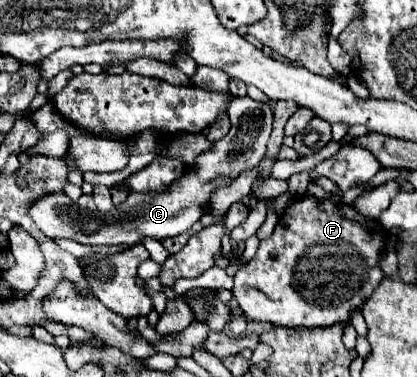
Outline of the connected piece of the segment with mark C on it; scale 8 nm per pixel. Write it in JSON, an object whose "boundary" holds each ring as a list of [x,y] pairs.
{"boundary":[[[232,97],[230,107],[230,131],[182,173],[182,177],[170,183],[162,193],[130,193],[118,209],[108,213],[92,213],[82,209],[66,195],[48,195],[30,207],[34,223],[50,239],[72,239],[84,245],[138,245],[142,239],[166,239],[188,231],[202,215],[204,205],[210,201],[212,191],[230,185],[240,173],[256,167],[266,155],[266,143],[272,131],[272,109],[250,97]]]}

